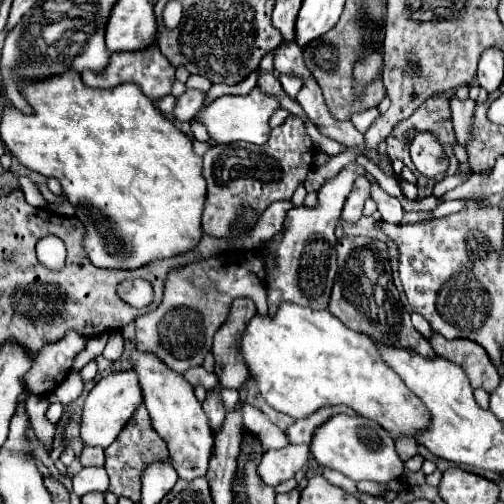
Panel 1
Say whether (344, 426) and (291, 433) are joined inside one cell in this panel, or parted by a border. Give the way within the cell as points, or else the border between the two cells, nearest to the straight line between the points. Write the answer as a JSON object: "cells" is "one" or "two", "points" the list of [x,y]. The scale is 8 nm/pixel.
{"cells":"two","points":[[309,444],[312,433],[315,433],[315,430],[320,425],[323,425],[324,421],[327,421],[333,414],[358,415]]}

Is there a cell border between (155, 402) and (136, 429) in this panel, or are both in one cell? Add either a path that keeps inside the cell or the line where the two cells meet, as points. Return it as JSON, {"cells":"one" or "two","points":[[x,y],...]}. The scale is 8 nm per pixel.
{"cells":"two","points":[[143,404],[148,410],[156,433],[166,442],[169,451],[169,462]]}

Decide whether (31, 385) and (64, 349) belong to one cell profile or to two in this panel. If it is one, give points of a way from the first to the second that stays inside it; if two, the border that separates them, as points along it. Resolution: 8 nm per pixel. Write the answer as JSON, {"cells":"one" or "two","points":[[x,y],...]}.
{"cells":"one","points":[[51,354]]}

